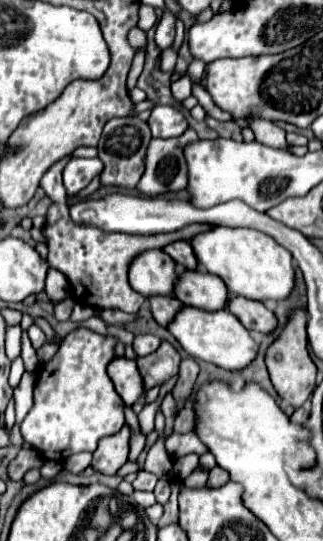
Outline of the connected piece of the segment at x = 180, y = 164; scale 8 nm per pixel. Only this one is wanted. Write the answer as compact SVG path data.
M188 128L178 138L150 140L144 156L144 174L136 190L144 196L160 196L170 192L180 192L186 188L186 160L182 156L184 144L198 140L198 134Z

